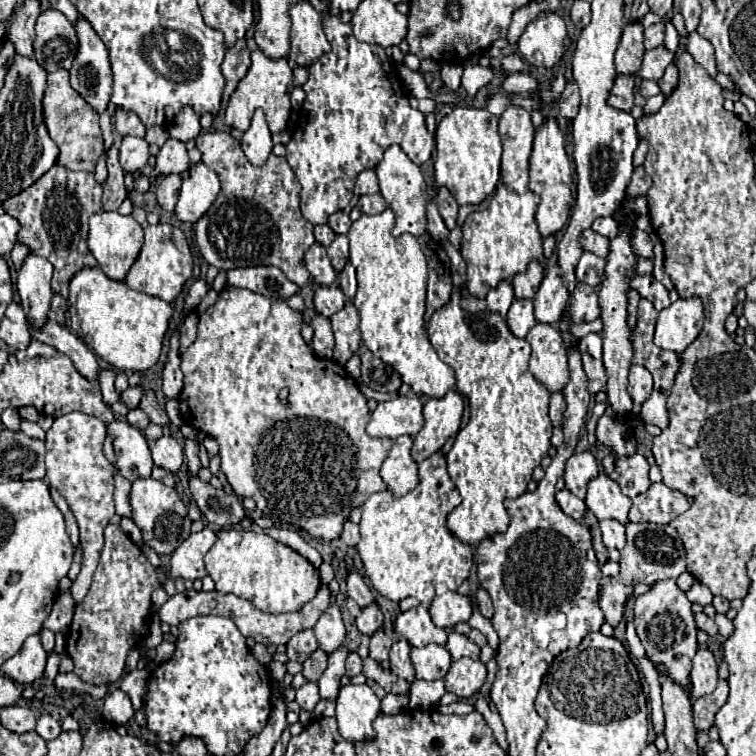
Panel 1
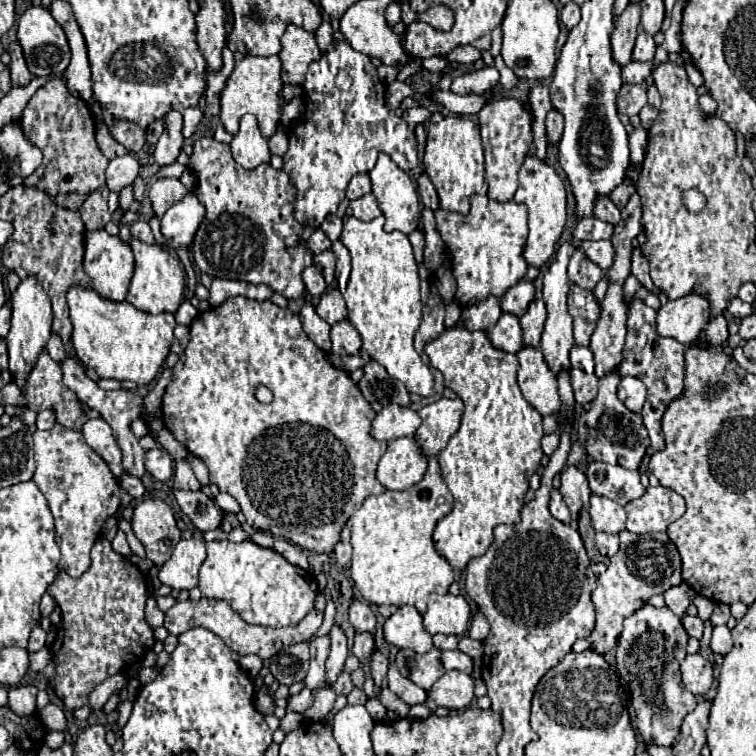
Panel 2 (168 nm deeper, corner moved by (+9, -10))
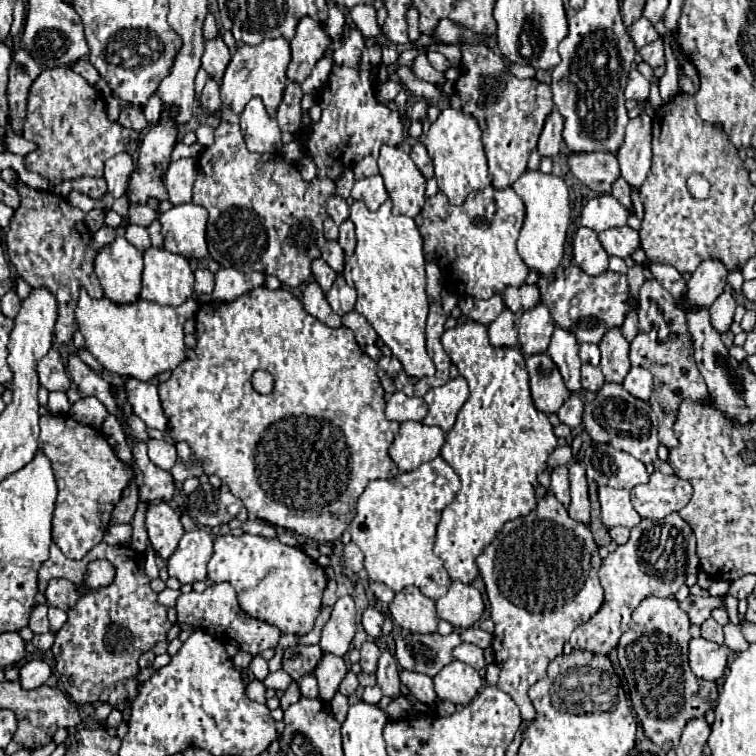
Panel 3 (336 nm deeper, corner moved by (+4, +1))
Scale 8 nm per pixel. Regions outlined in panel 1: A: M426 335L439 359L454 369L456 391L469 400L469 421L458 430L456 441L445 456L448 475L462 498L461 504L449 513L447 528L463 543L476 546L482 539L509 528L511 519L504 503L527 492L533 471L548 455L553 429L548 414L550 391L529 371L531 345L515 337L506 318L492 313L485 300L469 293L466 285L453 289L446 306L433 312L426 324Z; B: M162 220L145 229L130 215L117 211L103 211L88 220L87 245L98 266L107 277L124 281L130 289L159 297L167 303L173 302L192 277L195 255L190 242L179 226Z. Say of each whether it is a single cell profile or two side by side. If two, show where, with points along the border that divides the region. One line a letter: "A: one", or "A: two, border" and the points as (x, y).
A: one
B: two, border (144, 229), (140, 250), (125, 274), (124, 280)

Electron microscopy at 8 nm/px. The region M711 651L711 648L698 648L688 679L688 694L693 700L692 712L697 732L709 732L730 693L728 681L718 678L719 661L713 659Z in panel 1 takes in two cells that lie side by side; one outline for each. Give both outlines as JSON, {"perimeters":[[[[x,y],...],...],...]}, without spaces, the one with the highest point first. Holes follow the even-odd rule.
{"perimeters":[[[[698,648],[696,655],[693,656],[688,679],[688,694],[693,701],[699,697],[708,696],[717,688],[719,661],[713,659],[711,651],[711,648]]],[[[718,678],[717,688],[711,694],[694,699],[692,712],[697,732],[709,732],[709,729],[714,726],[716,714],[727,702],[729,693],[728,681]]]]}

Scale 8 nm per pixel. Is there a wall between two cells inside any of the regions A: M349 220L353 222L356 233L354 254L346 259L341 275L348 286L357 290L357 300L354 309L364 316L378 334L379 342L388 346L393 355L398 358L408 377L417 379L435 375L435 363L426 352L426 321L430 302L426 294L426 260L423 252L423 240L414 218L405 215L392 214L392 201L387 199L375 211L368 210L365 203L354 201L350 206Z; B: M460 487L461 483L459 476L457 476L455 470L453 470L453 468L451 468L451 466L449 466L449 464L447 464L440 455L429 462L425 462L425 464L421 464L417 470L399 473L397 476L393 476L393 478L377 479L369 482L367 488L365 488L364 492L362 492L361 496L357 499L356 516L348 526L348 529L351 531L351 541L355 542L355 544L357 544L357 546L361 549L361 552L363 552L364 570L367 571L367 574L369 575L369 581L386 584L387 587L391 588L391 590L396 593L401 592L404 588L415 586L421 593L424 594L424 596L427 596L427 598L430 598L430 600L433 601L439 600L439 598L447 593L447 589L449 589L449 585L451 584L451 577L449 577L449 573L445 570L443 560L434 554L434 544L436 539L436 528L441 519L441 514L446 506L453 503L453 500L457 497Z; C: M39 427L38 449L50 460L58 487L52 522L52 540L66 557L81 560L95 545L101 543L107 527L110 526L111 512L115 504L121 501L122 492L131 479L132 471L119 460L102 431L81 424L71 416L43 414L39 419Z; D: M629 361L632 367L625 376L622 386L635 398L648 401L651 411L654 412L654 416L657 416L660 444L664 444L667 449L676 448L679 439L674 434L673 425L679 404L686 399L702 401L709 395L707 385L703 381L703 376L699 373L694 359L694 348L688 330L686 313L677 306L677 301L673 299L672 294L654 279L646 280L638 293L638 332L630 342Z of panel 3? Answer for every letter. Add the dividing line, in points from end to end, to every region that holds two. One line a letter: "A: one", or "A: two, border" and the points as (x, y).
A: one
B: one
C: one
D: two, border (632, 367), (644, 367), (652, 376), (653, 387), (648, 401)

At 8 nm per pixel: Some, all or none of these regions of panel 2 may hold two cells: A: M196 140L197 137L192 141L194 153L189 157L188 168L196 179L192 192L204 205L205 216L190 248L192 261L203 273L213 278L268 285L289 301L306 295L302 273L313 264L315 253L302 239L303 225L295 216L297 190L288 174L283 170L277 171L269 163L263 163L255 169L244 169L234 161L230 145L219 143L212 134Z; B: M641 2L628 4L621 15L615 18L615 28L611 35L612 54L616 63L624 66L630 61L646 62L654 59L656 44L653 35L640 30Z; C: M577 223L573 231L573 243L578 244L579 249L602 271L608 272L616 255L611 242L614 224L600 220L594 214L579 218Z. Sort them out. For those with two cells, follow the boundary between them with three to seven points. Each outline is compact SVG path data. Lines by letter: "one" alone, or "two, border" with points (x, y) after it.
A: one
B: two, border (640, 30), (636, 35), (634, 46), (631, 50), (631, 58), (633, 60)
C: two, border (610, 240), (586, 239), (577, 243)

